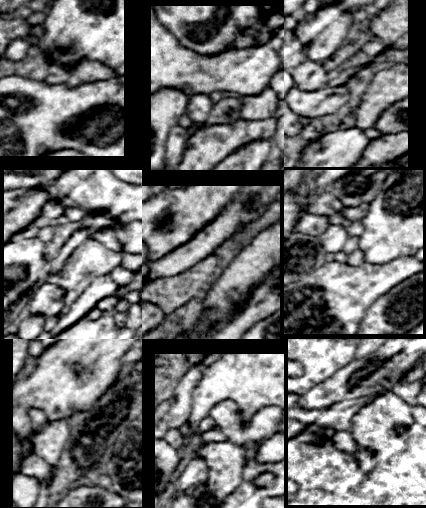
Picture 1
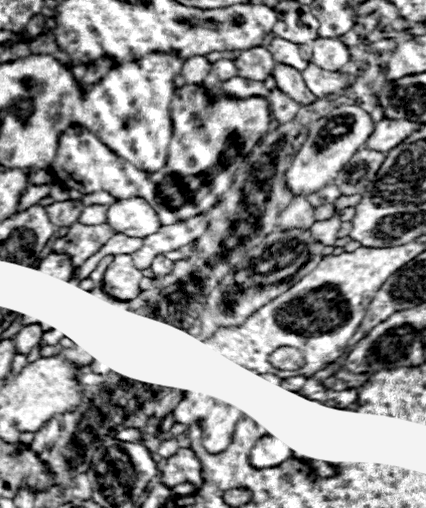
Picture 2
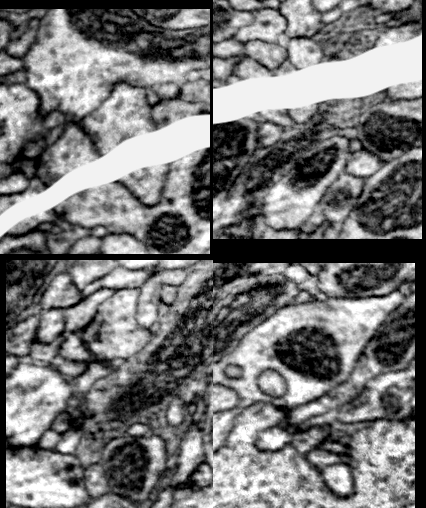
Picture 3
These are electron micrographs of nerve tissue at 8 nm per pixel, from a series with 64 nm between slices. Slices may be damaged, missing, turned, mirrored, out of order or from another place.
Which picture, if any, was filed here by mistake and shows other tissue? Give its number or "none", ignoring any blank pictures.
none

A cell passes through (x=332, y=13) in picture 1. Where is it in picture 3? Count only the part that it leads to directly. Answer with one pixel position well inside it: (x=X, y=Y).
(x=304, y=21)

